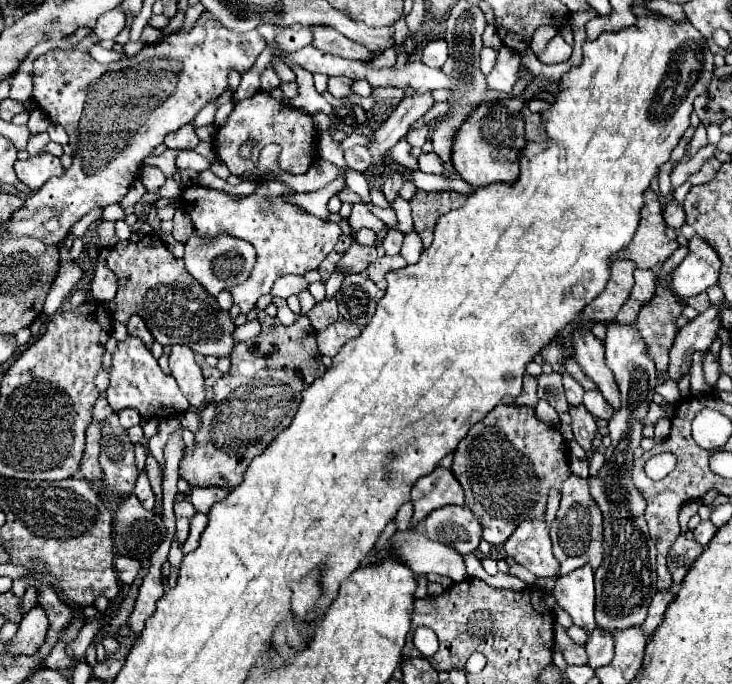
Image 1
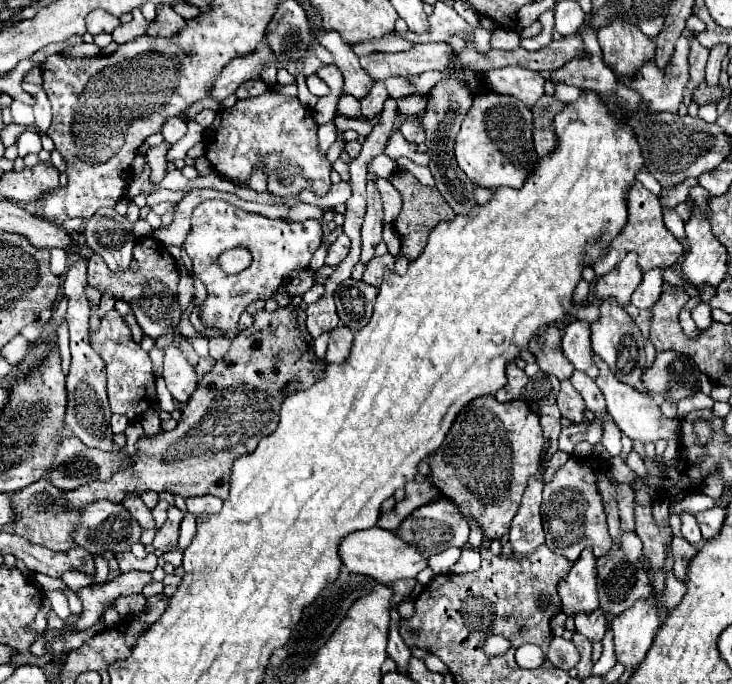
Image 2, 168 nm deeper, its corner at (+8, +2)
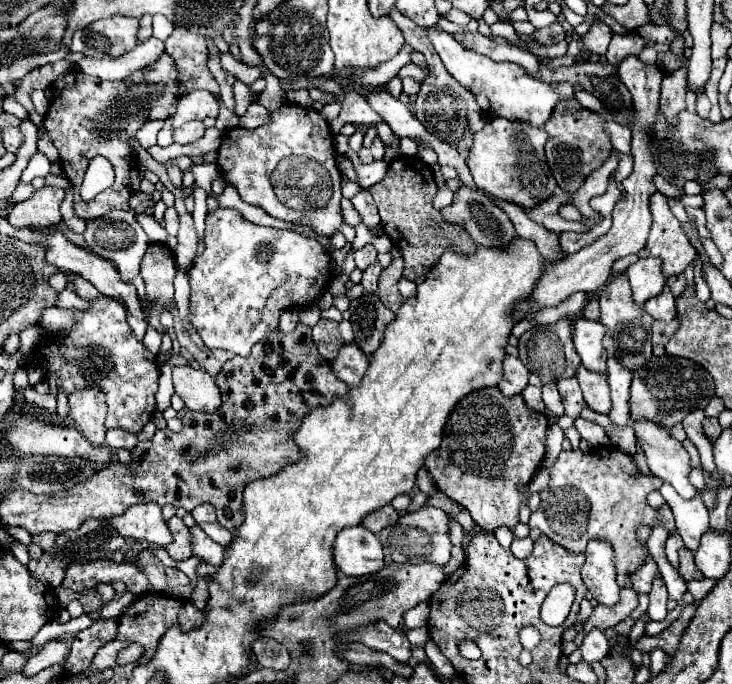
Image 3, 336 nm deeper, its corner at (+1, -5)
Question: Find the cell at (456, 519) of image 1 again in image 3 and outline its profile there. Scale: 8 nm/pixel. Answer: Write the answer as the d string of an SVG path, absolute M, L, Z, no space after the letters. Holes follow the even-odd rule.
M423 506L417 512L407 512L403 516L399 516L399 520L393 526L383 528L377 536L383 544L383 548L391 550L391 560L397 564L405 564L405 562L421 564L427 560L427 562L445 566L451 556L447 514L439 508L433 508L433 506Z

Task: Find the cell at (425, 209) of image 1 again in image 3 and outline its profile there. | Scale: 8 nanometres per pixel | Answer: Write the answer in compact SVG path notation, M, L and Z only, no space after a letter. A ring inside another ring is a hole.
M403 156L389 162L389 170L381 182L369 188L375 204L379 208L383 232L399 246L401 256L405 260L403 276L419 284L437 264L441 254L449 248L457 254L473 254L475 244L469 234L455 226L441 220L441 212L433 208L433 196L437 192L437 184L433 178L431 168L419 160L417 156Z

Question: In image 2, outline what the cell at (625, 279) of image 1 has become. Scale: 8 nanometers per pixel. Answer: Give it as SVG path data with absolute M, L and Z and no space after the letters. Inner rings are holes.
M628 253L612 273L600 277L594 285L594 297L598 301L604 299L616 299L618 305L626 305L630 301L630 295L638 287L642 279L642 271L636 263L636 255Z

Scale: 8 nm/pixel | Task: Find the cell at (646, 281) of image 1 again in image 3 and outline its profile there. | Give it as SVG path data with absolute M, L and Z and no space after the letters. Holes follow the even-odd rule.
M665 286L663 294L651 298L645 302L645 310L655 318L655 320L663 320L663 322L671 322L677 316L677 306L675 306L675 298L669 292L669 286Z

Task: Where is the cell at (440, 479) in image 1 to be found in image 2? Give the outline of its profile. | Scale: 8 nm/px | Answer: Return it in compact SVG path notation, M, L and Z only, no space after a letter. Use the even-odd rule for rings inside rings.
M426 479L426 481L410 481L406 483L406 497L404 501L396 503L394 505L394 511L388 513L386 517L380 517L378 525L382 529L390 529L390 531L396 531L398 525L402 525L402 521L418 507L426 505L426 503L432 503L440 497L440 491L438 487Z

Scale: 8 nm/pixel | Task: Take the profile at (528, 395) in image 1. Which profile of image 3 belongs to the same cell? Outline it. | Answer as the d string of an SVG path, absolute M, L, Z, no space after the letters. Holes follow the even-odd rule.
M505 356L503 360L503 380L507 380L517 394L523 392L529 380L529 370L523 366L523 362L515 356Z

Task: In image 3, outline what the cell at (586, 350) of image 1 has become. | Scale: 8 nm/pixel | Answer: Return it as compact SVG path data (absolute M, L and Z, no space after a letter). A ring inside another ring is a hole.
M649 420L633 422L633 430L637 436L637 444L647 456L651 474L671 484L685 500L697 496L697 488L689 482L689 454L685 452L681 442L671 438L665 428Z

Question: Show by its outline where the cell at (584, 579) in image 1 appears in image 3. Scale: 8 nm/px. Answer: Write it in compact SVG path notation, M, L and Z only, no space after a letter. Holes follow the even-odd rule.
M589 540L585 550L585 564L583 564L583 582L591 596L605 606L613 606L619 600L619 584L615 582L615 558L613 548L607 540Z

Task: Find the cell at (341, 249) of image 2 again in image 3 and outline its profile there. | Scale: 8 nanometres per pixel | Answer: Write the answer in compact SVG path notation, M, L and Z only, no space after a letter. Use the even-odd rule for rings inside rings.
M367 244L365 248L357 250L357 252L353 254L353 258L355 258L357 268L365 270L367 266L373 266L373 264L375 264L375 260L377 260L377 250L375 250L371 244Z

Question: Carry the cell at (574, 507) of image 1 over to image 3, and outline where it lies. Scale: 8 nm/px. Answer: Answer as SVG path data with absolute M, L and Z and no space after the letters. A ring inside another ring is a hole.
M601 446L591 452L569 450L561 452L557 462L553 464L553 476L549 480L549 488L539 492L539 506L531 512L529 528L539 528L545 536L549 536L555 544L569 548L573 552L583 552L587 542L593 538L607 538L615 550L615 562L619 574L633 574L639 566L643 566L649 558L647 546L637 540L637 528L641 524L665 526L669 536L675 530L674 516L669 504L661 508L651 508L647 502L647 494L651 490L661 488L661 480L655 476L645 476L633 456L625 454L619 448ZM583 514L587 514L587 530L581 530Z

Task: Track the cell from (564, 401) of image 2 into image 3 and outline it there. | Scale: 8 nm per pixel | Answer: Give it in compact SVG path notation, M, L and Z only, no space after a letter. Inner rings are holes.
M565 378L565 380L559 380L557 382L557 390L563 398L563 406L565 406L565 414L571 416L571 418L577 418L579 412L583 410L585 406L585 400L583 400L583 394L581 394L581 388L579 388L579 382L577 378Z

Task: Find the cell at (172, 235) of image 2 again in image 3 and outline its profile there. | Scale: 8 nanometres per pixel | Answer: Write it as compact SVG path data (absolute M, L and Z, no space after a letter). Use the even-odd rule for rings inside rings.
M139 214L137 220L139 220L139 224L143 226L143 230L145 230L145 234L149 236L151 242L161 242L161 244L165 242L167 232L165 232L165 228L163 228L153 216L149 216L149 214Z

